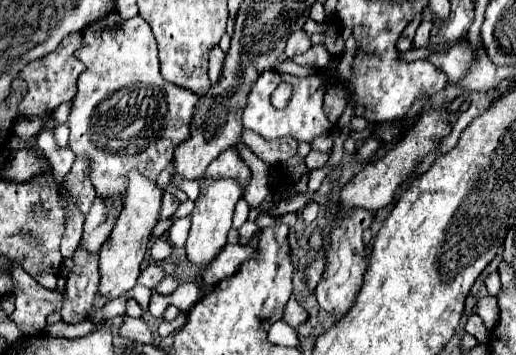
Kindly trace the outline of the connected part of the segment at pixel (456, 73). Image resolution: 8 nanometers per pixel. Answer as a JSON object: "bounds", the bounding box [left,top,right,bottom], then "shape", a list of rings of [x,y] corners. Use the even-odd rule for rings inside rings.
{"bounds":[427,41,475,83],"shape":[[[465,41],[465,43],[459,43],[459,45],[449,47],[449,49],[443,51],[443,53],[433,53],[433,55],[429,55],[427,59],[429,59],[435,67],[439,67],[441,71],[447,73],[449,83],[455,83],[455,81],[459,81],[459,79],[467,73],[467,69],[471,67],[471,63],[475,61],[475,53],[473,53],[469,41]]]}

